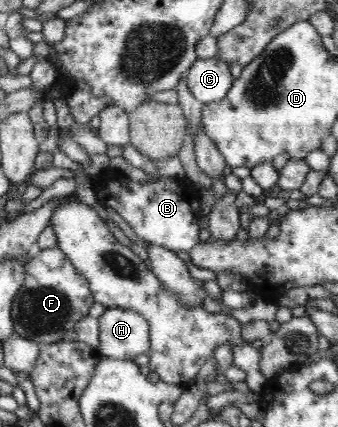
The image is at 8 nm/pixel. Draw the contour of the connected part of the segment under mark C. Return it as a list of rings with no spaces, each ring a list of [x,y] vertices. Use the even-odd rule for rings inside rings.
[[[198,58],[187,72],[187,86],[193,97],[204,104],[222,100],[236,79],[229,67],[219,58]]]

